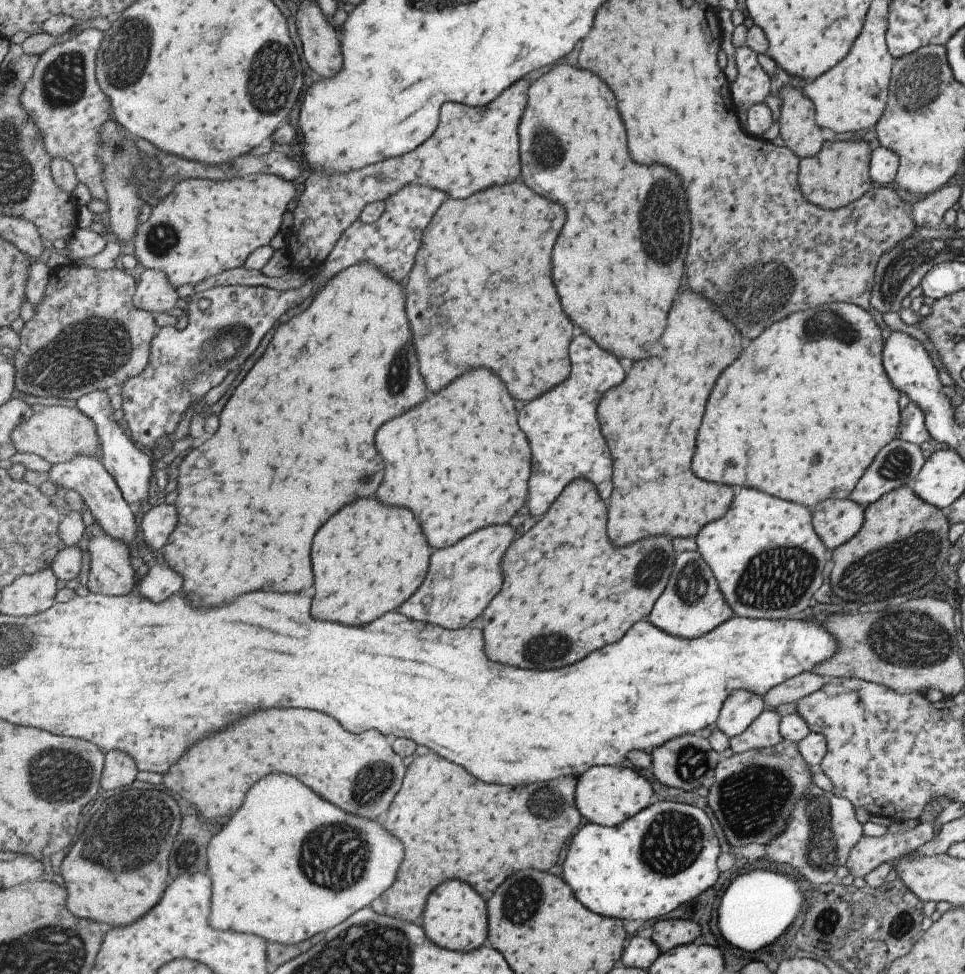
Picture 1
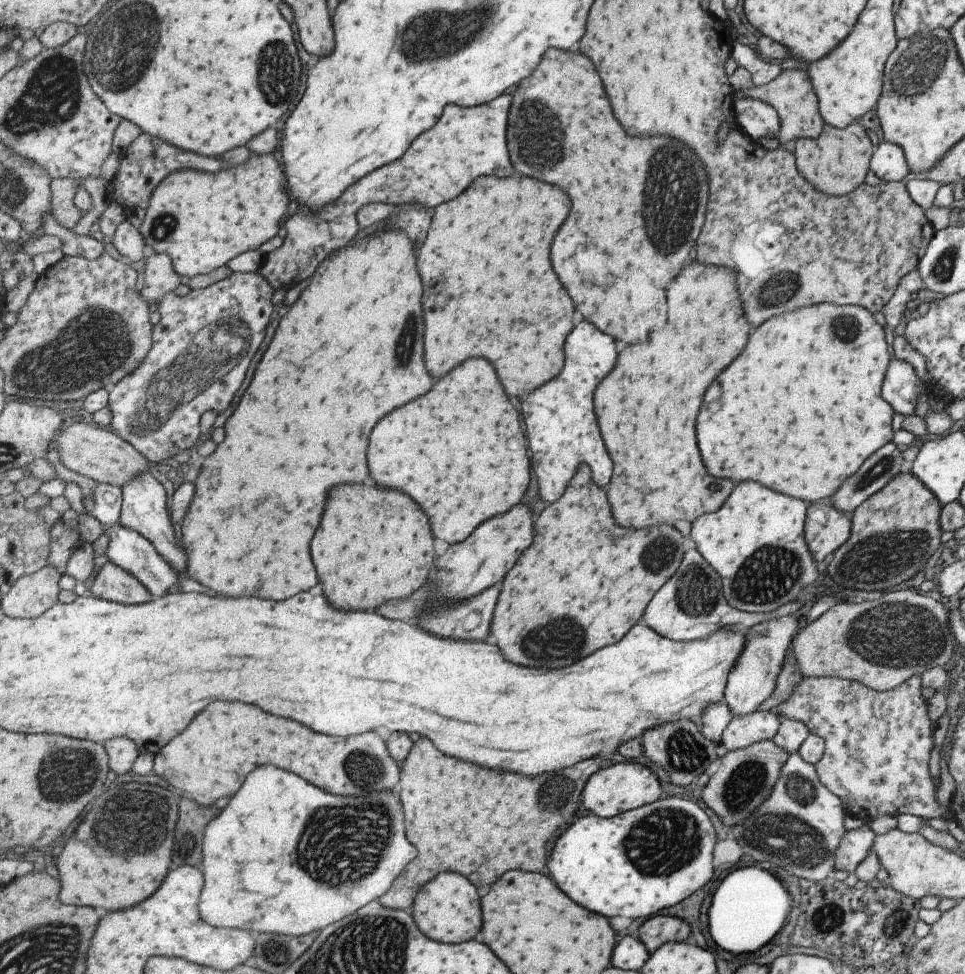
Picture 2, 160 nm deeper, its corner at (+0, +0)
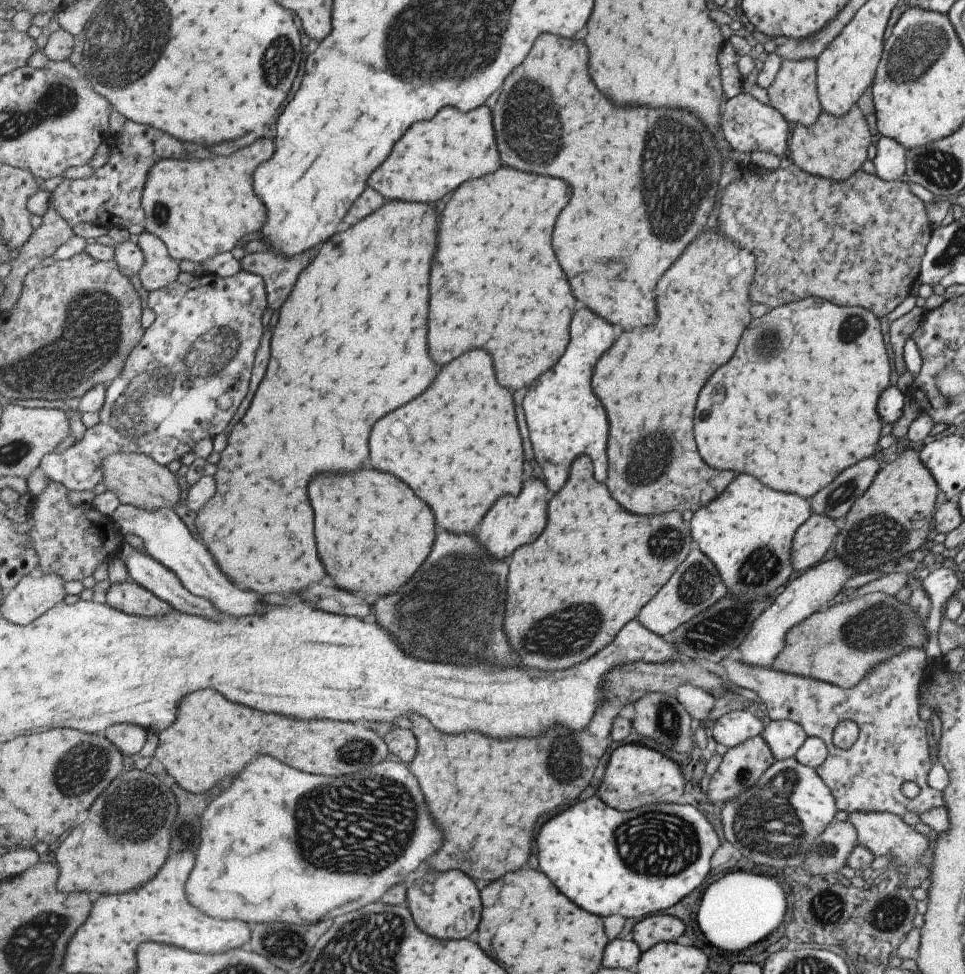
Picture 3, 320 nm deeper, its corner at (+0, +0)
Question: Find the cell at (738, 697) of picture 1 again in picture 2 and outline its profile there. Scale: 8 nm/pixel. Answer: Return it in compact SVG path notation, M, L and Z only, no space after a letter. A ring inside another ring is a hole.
M785 615L772 618L744 630L744 649L741 649L738 659L732 664L732 669L726 678L723 702L730 708L732 716L746 715L757 711L757 705L767 698L776 683L777 675L783 666L785 650L789 648L792 638L799 630L798 615Z

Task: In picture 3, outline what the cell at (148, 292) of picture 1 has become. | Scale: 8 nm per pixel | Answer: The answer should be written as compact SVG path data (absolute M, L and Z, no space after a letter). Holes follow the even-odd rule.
M144 228L136 240L146 257L145 265L140 273L141 285L149 294L177 282L181 268L180 262L173 260L167 246L159 236L147 232Z

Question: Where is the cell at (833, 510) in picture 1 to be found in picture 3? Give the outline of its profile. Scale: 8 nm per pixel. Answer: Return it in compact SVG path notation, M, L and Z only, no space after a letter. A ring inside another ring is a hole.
M813 512L793 536L791 566L794 573L803 572L819 563L835 537L839 534L839 522Z

